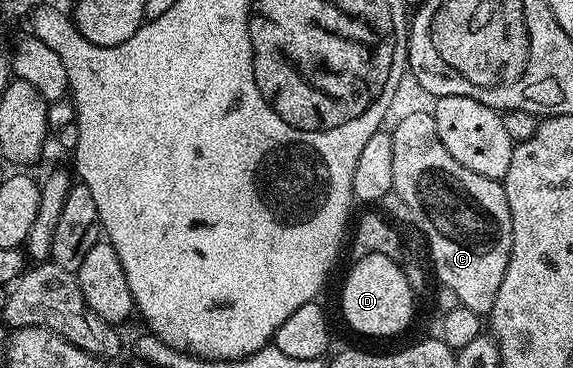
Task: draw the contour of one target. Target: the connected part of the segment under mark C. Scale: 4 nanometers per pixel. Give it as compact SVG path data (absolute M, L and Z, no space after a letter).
M430 111L411 112L401 117L390 133L393 138L393 192L419 219L419 228L427 235L431 260L439 275L438 283L453 290L462 307L480 314L490 313L493 302L497 302L497 290L501 290L501 278L505 278L513 246L513 222L502 183L481 174L473 174L473 170L465 170L465 166L461 166L461 162L457 162L457 158L445 150L437 134L435 117Z

